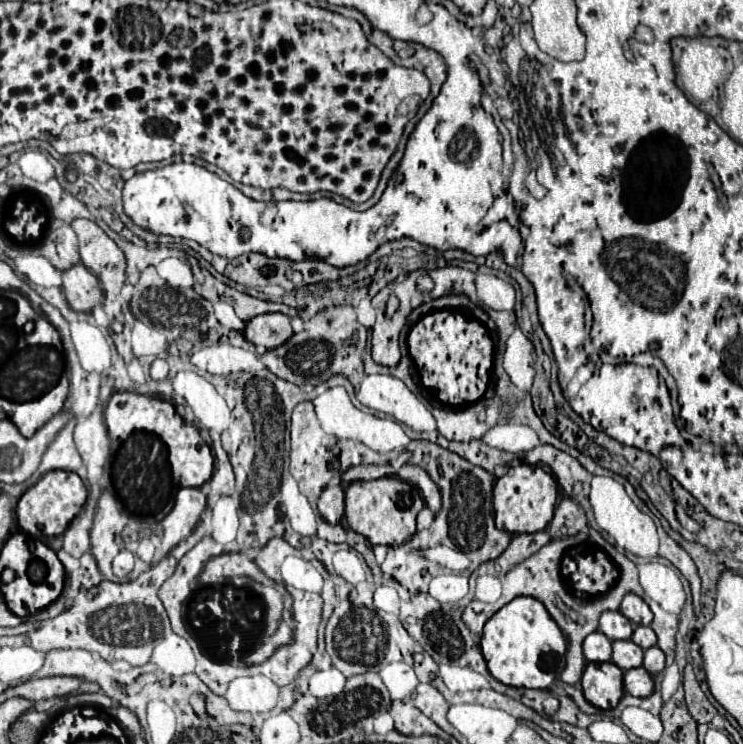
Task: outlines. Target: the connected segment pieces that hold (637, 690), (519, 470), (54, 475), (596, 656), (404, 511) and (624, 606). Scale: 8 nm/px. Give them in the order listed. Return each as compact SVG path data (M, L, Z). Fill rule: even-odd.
M631 668L623 672L623 686L631 696L649 696L653 692L653 678L645 668Z
M513 464L507 470L507 474L495 482L493 488L495 524L497 528L507 530L509 534L533 534L543 530L547 522L551 522L553 518L555 504L557 504L557 482L543 468Z
M53 470L47 472L33 488L29 488L17 502L17 526L31 534L33 538L49 538L59 536L65 532L69 522L75 518L75 514L81 510L83 502L87 500L87 488L81 482L81 478L73 472Z
M593 632L583 642L583 656L587 662L609 662L611 640L603 632Z
M377 478L369 482L351 482L345 490L345 520L351 530L365 536L371 546L401 546L415 534L415 518L423 508L423 498L417 486L399 478Z
M627 594L621 602L621 614L625 618L629 618L633 624L643 624L643 626L649 626L651 620L653 620L653 612L649 610L649 606L635 594Z

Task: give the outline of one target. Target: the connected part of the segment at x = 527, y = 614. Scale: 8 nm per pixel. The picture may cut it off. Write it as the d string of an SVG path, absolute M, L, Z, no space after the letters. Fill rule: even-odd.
M519 596L495 612L481 636L481 652L489 674L513 688L551 688L565 668L565 650L567 642L559 626L547 614L545 606L531 596Z

